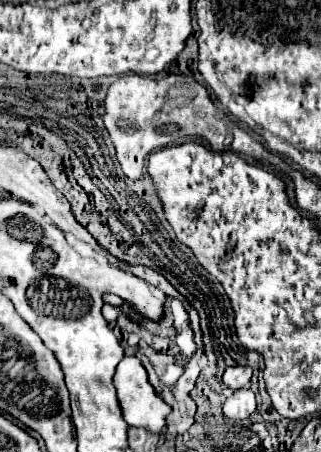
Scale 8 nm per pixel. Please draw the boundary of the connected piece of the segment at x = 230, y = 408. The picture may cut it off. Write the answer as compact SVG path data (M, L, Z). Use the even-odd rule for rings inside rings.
M250 389L234 391L224 403L224 415L230 419L248 419L256 411L256 397Z

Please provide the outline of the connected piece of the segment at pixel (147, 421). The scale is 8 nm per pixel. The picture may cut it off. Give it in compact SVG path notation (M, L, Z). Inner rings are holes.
M124 357L118 367L116 367L116 375L114 375L114 387L118 391L118 401L122 405L122 413L128 425L132 427L142 427L150 433L154 431L162 431L166 425L166 417L170 413L170 405L164 403L164 399L154 391L154 387L148 381L146 369L142 367L140 359L136 357Z

